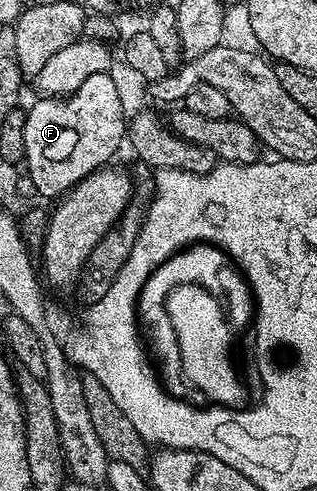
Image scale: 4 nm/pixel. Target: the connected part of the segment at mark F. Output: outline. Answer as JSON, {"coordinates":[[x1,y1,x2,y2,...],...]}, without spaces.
{"coordinates":[[110,72,89,75,68,97,44,96,39,99,43,101,27,109,23,161,27,165,26,176,31,178,40,198,62,198,78,181,104,168,119,144,124,144,129,121,123,118,123,97,111,76]]}

